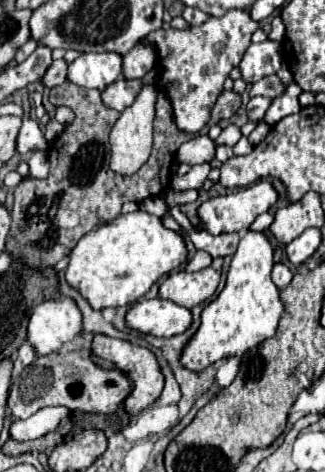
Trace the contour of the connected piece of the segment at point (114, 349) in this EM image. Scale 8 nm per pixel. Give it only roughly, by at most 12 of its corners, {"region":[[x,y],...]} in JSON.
{"region":[[94,336],[92,352],[114,362],[132,392],[124,410],[148,408],[164,388],[156,356],[126,340]]}

